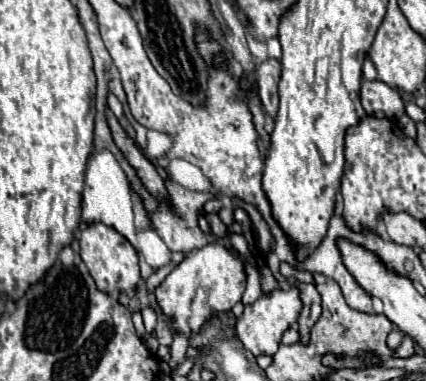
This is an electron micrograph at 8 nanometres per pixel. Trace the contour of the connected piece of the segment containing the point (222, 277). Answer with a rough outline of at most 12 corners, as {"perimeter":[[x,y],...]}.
{"perimeter":[[210,242],[154,290],[172,330],[198,332],[246,288],[242,256]]}

